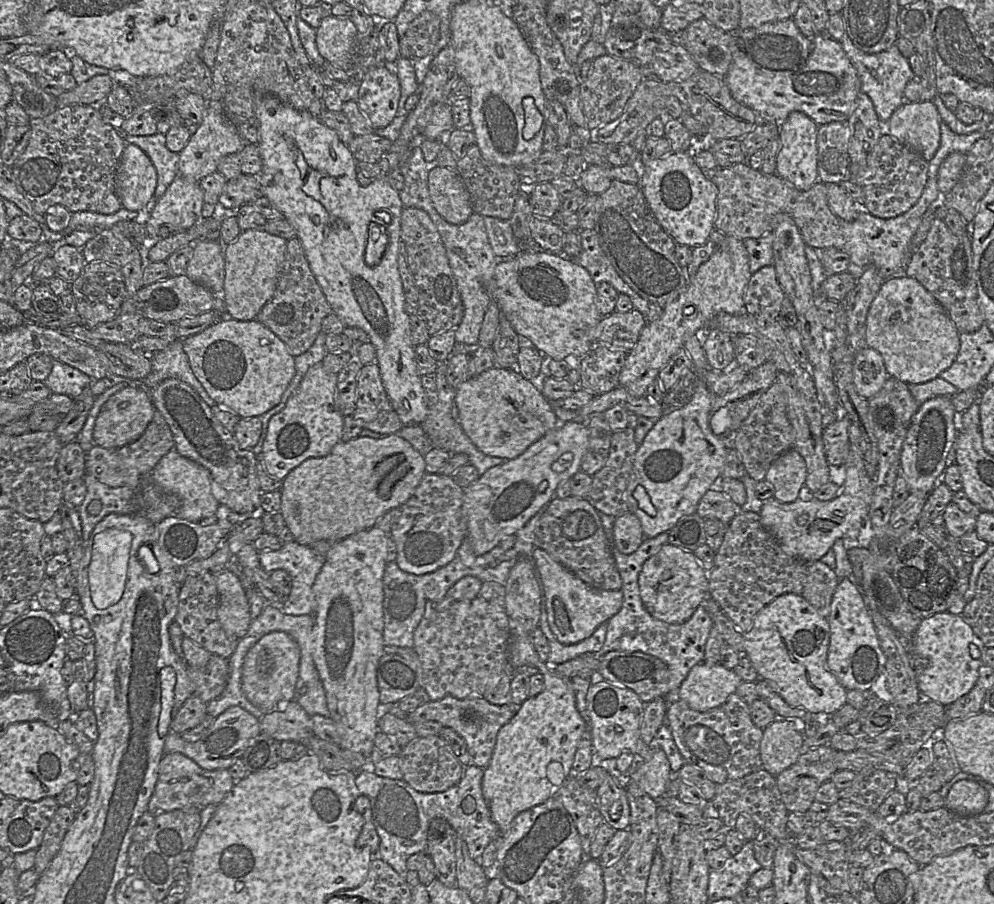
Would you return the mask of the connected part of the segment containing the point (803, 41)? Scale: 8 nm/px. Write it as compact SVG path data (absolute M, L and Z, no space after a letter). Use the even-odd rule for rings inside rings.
M793 18L782 21L765 23L757 28L749 29L736 29L731 33L734 37L734 54L731 66L724 77L726 85L728 86L733 98L739 103L752 109L759 119L774 120L776 122L783 122L791 112L798 111L810 117L818 126L827 124L833 121L846 122L852 113L858 99L859 92L861 91L860 80L857 71L845 54L839 41L830 38L825 33L816 34L813 37L806 37L801 33Z

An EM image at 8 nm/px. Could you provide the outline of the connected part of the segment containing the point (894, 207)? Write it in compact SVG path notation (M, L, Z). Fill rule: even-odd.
M883 132L873 150L868 154L865 166L851 164L850 181L861 186L865 193L865 209L880 218L892 218L908 211L920 198L928 179L928 162L922 155L903 145L890 134Z

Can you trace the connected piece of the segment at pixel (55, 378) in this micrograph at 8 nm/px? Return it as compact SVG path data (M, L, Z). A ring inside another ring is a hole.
M52 360L52 369L44 384L51 394L63 394L76 398L84 388L90 387L93 379L78 369L59 360Z

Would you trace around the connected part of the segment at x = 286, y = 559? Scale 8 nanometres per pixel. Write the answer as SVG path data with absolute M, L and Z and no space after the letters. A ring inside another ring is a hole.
M295 541L285 543L276 551L259 551L258 558L267 573L275 570L285 570L291 578L291 591L282 603L276 604L282 613L292 616L315 615L315 598L312 586L320 572L325 556L316 553L310 546L300 545Z

